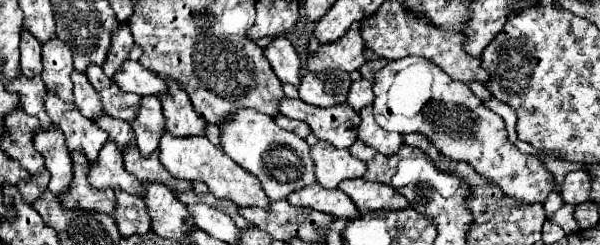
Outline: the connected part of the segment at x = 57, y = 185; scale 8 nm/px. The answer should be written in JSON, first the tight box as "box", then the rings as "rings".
{"box":[35,126,73,196],"rings":[[[55,126],[47,132],[39,130],[39,134],[35,134],[35,150],[39,150],[39,154],[45,158],[45,166],[51,172],[49,190],[57,196],[67,194],[73,182],[73,168],[63,134],[59,134]]]}

